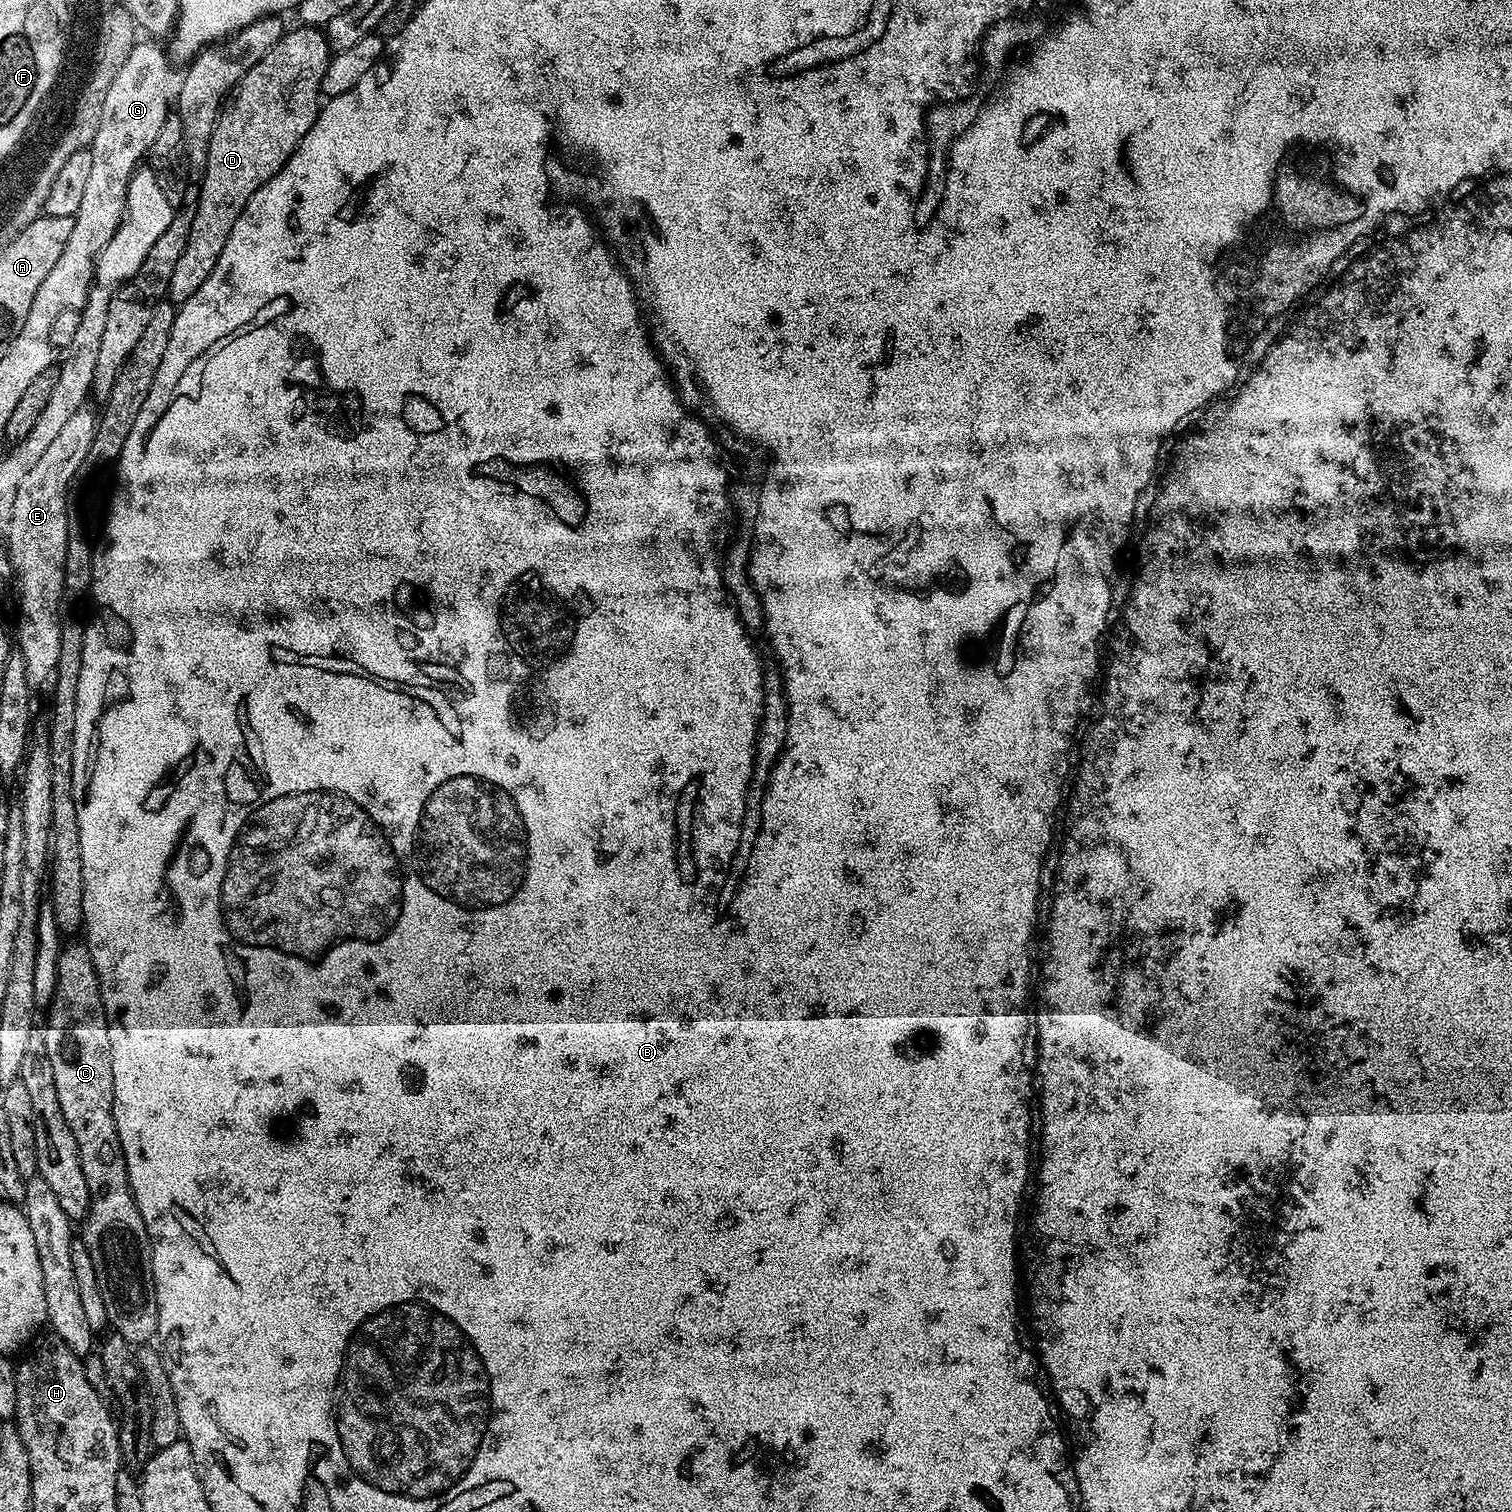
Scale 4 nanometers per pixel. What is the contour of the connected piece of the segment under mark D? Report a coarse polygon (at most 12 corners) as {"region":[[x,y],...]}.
{"region":[[296,26],[220,109],[167,299],[318,123],[327,35]]}

